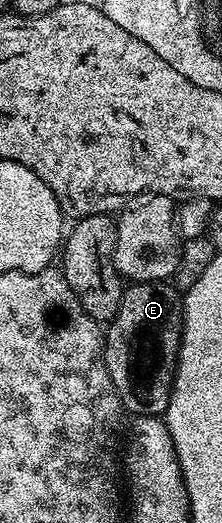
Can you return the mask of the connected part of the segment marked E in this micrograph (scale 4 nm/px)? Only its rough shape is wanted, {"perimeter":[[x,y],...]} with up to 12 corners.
{"perimeter":[[164,281],[121,294],[103,333],[126,414],[161,417],[183,297]]}

